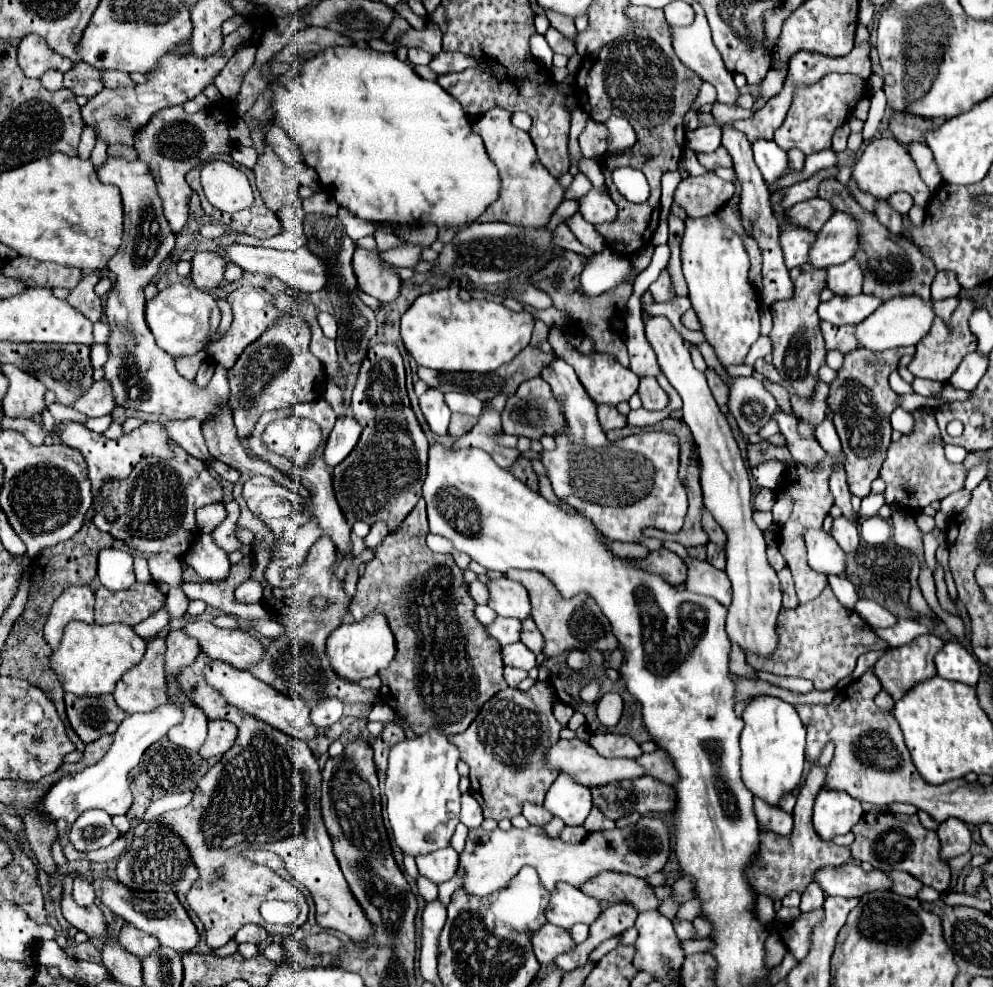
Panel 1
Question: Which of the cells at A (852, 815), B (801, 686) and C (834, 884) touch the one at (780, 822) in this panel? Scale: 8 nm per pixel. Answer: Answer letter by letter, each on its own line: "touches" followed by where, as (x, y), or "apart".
A: apart
B: apart
C: apart

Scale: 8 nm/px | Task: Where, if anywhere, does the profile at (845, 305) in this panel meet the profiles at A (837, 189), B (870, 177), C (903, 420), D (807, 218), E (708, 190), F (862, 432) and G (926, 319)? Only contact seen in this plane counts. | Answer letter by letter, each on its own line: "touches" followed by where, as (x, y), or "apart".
A: touches (873, 296)
B: apart
C: apart
D: apart
E: apart
F: apart
G: touches (870, 313)

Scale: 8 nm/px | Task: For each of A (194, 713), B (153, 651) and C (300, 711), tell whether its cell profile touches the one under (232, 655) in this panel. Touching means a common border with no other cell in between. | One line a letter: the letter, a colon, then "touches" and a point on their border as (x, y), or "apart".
A: apart
B: apart
C: touches (230, 665)

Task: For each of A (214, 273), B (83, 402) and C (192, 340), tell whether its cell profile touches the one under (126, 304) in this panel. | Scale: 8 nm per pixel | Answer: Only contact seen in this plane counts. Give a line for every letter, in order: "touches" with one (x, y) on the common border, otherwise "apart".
A: apart
B: touches (110, 390)
C: touches (153, 334)

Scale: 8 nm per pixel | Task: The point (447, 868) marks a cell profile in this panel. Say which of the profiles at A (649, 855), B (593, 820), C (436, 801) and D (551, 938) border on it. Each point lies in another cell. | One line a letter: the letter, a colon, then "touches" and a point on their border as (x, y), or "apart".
A: touches (458, 862)
B: apart
C: touches (432, 851)
D: apart

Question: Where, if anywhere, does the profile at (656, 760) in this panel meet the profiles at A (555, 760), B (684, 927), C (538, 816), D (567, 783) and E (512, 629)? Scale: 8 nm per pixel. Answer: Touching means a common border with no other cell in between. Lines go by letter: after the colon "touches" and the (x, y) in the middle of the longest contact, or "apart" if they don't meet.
A: touches (642, 766)
B: apart
C: apart
D: apart
E: apart

